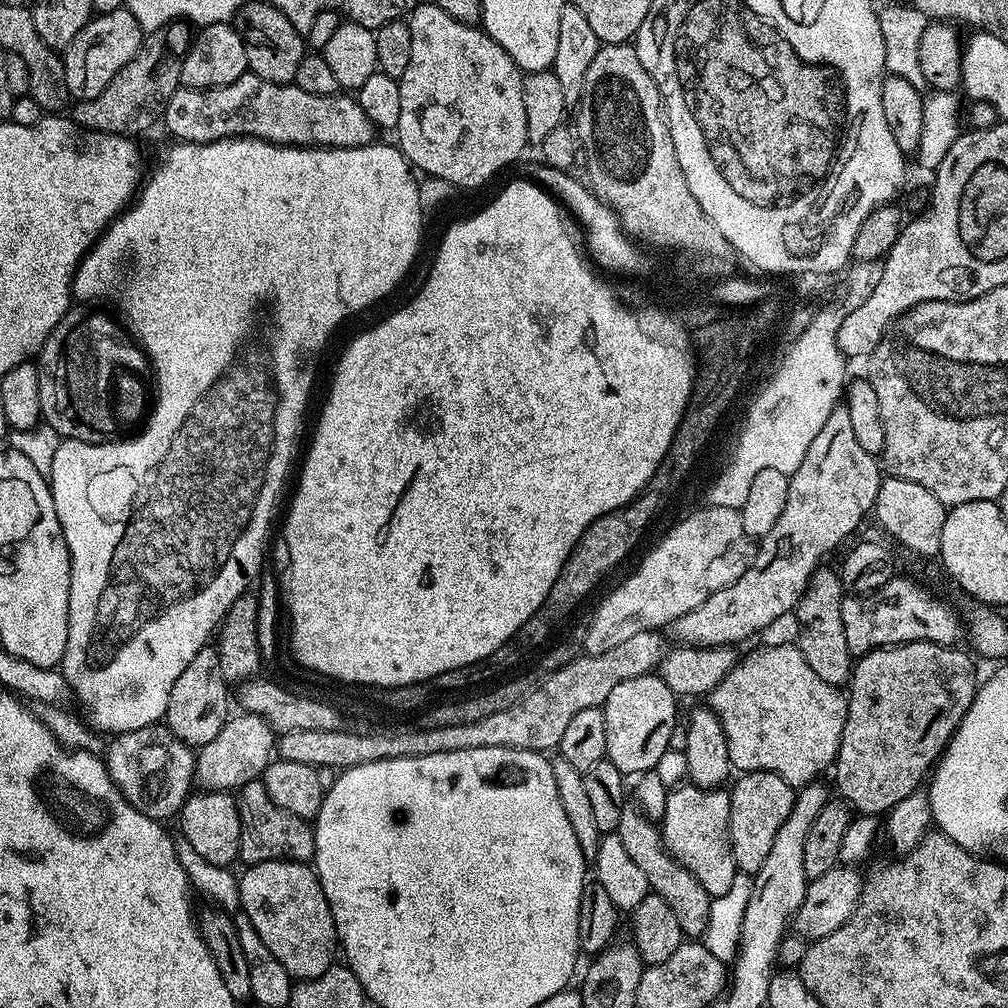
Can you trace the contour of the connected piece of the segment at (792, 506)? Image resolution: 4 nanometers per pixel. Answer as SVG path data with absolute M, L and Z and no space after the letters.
M847 403L837 404L830 418L826 418L826 426L818 430L818 438L810 442L810 450L806 450L802 466L798 466L798 470L790 473L786 506L778 522L774 522L774 526L759 541L758 551L746 574L742 574L742 578L738 578L730 586L710 594L710 598L706 598L702 606L690 610L690 614L682 614L682 618L678 618L670 626L670 632L673 632L680 639L677 641L684 646L698 648L713 648L723 644L740 646L743 640L750 639L755 632L770 627L787 612L789 615L804 597L810 578L816 569L821 567L823 560L820 559L827 552L834 551L863 522L864 515L867 512L869 515L875 509L881 479L881 461L866 450L862 450L850 422Z

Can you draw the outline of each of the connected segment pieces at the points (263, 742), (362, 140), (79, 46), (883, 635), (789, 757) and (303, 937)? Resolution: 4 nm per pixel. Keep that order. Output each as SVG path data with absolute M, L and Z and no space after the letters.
M253 712L229 715L228 721L218 730L211 742L199 745L196 752L195 783L201 789L213 792L231 793L246 782L263 777L266 766L274 759L274 749L278 739L277 733L261 716Z
M247 71L242 78L238 78L234 82L230 82L226 86L218 86L217 88L185 88L183 86L176 89L176 92L166 102L162 113L162 124L164 120L164 128L173 137L176 142L186 144L209 144L215 140L230 140L242 136L251 136L254 140L264 140L268 144L277 146L315 146L318 148L357 148L358 146L366 146L373 143L374 125L370 122L370 118L366 118L366 114L362 111L362 106L357 102L355 95L337 94L334 96L323 96L322 94L306 94L306 90L302 90L297 84L275 84L274 82L266 82L262 78L258 78L254 73Z
M127 7L93 15L87 26L78 30L74 42L70 42L70 46L62 52L69 97L73 101L83 102L101 96L114 74L118 74L118 70L122 70L122 66L138 54L141 39L138 22Z
M903 574L893 576L890 582L886 582L886 586L879 588L875 594L848 594L845 595L842 602L842 626L846 629L846 646L850 646L853 657L859 658L866 655L867 652L873 652L876 648L890 648L894 644L909 644L910 642L918 642L919 640L929 640L935 644L946 644L949 646L957 643L956 639L962 636L962 616L955 612L950 605L944 600L939 600L932 592L927 592L922 585L916 580L907 580Z
M795 643L760 648L745 660L743 657L734 670L730 670L730 674L726 674L726 678L714 686L710 694L710 707L722 722L726 746L730 750L730 762L737 773L773 772L794 790L819 781L820 775L835 765L848 713L845 693L837 685L818 678Z
M271 860L249 864L239 873L240 906L239 911L246 918L250 918L250 926L258 930L258 938L282 962L293 981L299 982L318 978L318 974L326 974L338 956L338 941L336 927L330 906L326 902L326 894L322 890L319 878L316 877L315 867L299 860Z

